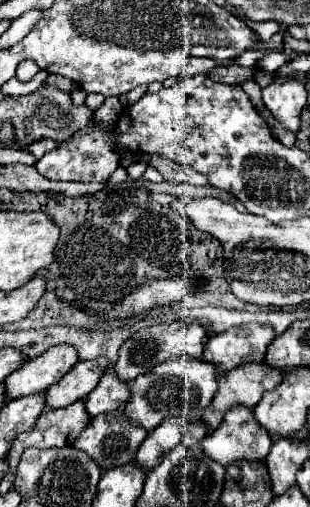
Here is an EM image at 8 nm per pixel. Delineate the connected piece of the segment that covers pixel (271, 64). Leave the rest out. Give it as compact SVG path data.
M269 53L263 61L257 63L257 67L259 67L261 71L275 73L283 63L285 63L285 53Z

